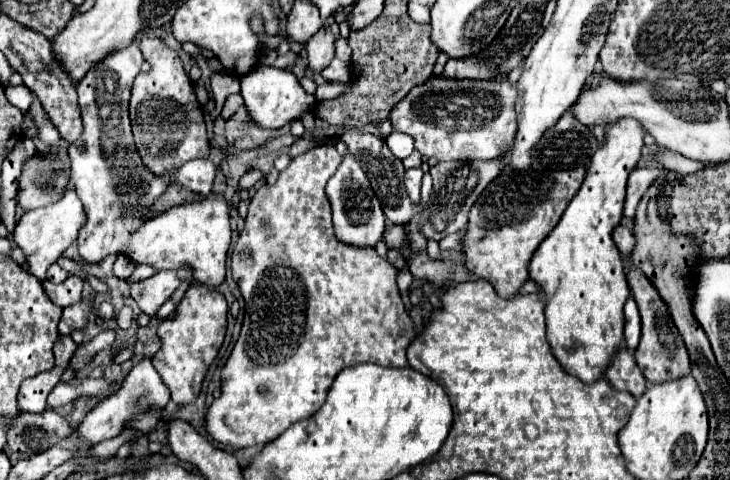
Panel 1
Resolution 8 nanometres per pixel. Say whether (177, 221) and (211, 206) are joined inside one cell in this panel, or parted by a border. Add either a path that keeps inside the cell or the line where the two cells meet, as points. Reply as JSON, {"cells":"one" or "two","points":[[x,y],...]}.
{"cells":"one","points":[[192,213]]}

